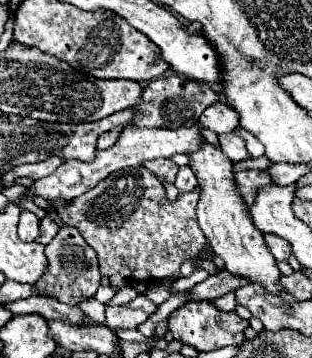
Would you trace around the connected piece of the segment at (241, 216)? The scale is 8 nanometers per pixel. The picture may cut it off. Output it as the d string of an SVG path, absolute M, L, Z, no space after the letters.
M205 144L199 152L189 154L189 166L193 168L199 186L203 188L199 206L197 206L197 220L199 226L209 240L213 252L223 258L225 270L231 272L233 276L241 276L249 282L261 284L267 294L279 296L287 304L295 302L295 296L291 296L283 286L281 286L281 272L277 268L275 258L271 256L263 234L251 224L251 218L247 216L247 206L243 204L241 196L235 190L233 182L233 170L231 170L231 160L215 146Z

